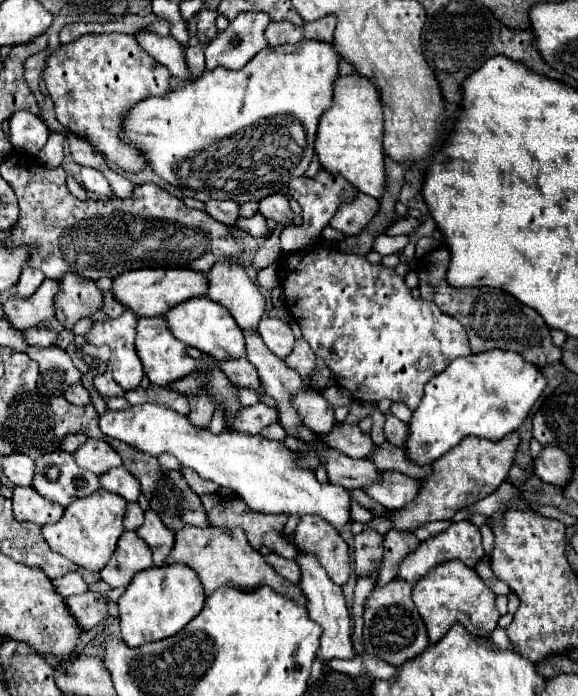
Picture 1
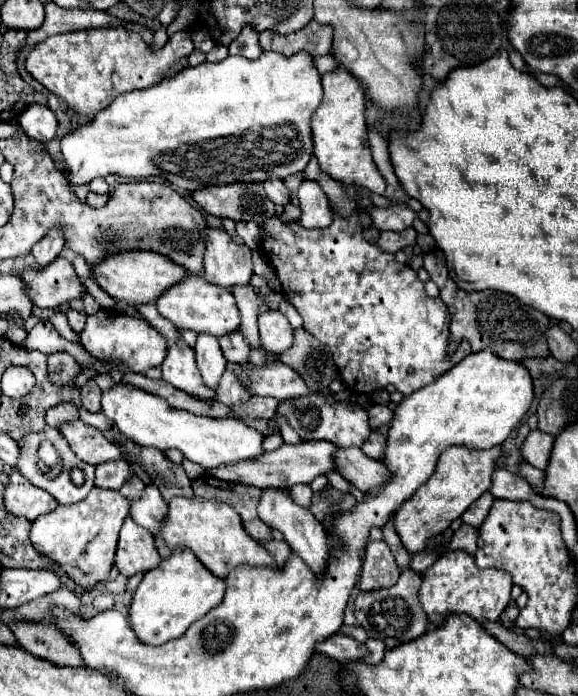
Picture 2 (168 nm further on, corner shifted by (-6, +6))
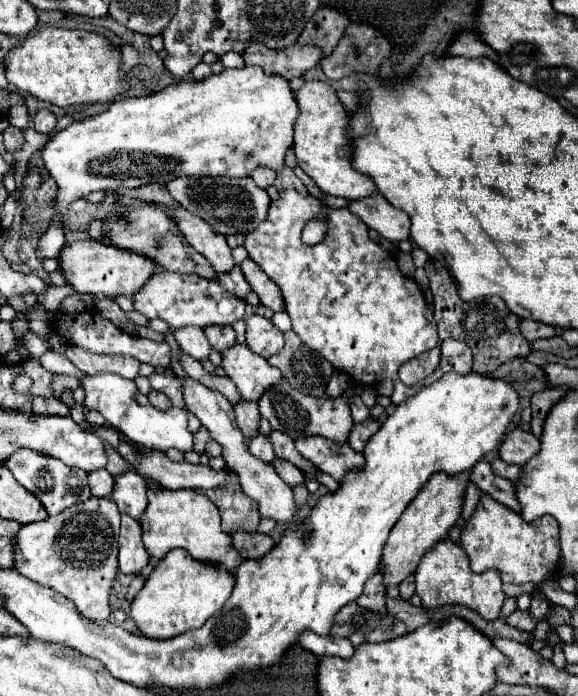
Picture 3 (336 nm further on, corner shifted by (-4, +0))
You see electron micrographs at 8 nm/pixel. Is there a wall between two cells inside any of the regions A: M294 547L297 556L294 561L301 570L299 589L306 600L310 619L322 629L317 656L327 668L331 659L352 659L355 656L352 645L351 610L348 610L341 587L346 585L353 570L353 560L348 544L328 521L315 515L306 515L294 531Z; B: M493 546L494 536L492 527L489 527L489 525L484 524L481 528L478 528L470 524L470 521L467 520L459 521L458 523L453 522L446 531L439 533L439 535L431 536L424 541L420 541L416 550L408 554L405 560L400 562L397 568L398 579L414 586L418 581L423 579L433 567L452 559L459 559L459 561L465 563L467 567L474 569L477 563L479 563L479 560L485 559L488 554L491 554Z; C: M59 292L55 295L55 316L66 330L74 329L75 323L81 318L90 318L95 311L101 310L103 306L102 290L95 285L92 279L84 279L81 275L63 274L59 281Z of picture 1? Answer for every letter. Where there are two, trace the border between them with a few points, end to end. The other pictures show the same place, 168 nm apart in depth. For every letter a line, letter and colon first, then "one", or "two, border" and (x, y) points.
A: two, border (297, 549), (311, 553), (326, 570), (326, 574), (341, 586)
B: two, border (480, 528), (481, 545), (483, 551), (487, 554)
C: one

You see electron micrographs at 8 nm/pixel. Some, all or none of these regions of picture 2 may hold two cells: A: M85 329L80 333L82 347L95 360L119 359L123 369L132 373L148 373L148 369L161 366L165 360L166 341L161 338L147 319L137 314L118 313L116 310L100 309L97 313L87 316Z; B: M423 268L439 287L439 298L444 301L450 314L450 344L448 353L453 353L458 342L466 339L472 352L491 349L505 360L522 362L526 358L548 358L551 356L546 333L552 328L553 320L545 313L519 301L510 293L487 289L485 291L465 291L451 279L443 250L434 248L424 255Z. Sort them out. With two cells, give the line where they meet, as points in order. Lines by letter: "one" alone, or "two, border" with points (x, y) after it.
A: one
B: one

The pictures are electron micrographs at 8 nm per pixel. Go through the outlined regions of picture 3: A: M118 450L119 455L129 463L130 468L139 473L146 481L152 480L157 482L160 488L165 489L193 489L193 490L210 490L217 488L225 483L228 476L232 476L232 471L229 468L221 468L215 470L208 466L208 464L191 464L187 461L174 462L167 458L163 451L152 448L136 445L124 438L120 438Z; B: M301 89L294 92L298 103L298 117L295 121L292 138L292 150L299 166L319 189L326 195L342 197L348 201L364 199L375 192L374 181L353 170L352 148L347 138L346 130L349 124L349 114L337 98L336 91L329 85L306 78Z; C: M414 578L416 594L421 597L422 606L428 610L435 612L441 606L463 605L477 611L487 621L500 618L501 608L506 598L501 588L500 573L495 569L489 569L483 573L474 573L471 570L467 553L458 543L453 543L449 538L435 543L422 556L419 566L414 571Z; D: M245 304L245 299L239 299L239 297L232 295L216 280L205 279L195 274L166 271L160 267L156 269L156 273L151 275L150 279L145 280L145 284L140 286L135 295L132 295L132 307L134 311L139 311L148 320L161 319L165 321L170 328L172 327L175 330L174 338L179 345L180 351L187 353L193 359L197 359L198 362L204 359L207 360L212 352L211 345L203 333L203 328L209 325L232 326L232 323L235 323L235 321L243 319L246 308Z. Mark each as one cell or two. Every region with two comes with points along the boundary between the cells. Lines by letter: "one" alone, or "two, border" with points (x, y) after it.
A: one
B: one
C: one
D: two, border (202, 328), (196, 325), (187, 325), (175, 330)

